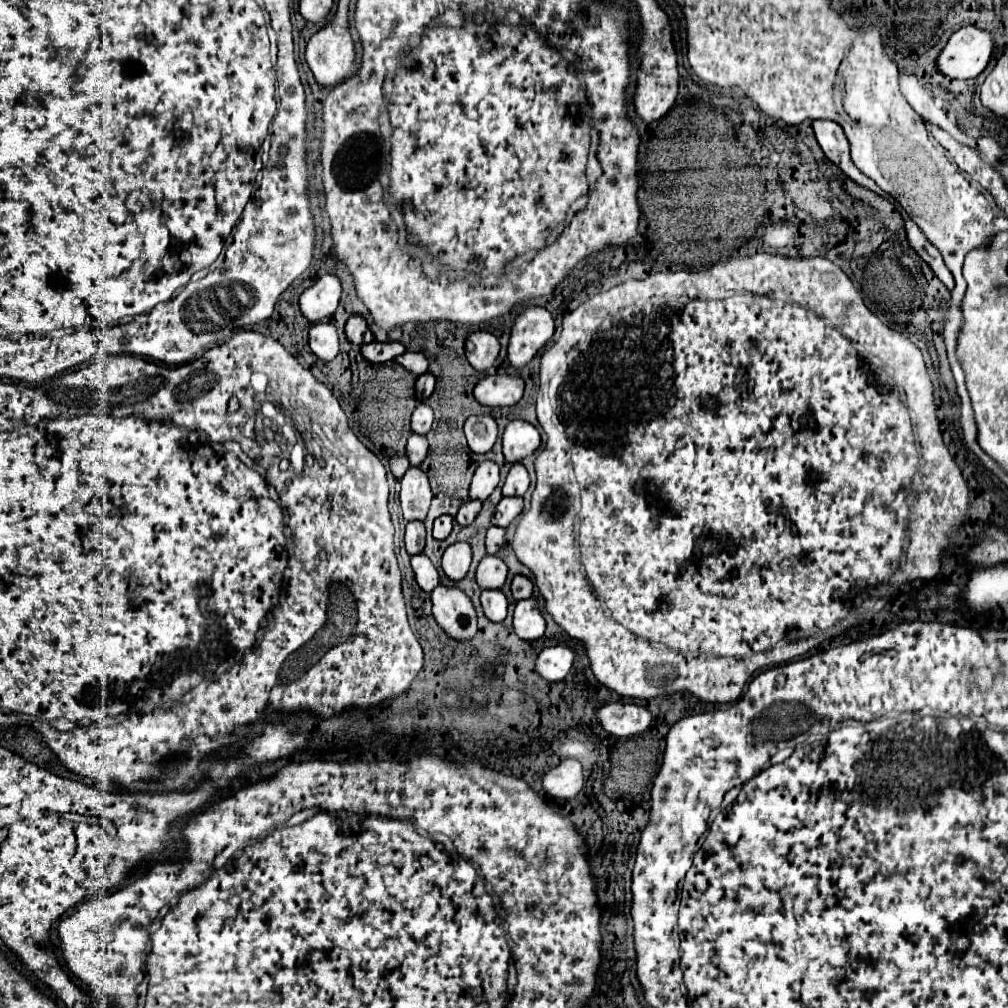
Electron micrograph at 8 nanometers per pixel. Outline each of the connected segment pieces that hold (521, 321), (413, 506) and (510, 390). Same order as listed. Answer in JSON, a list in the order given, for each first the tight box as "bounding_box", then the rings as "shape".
[{"bounding_box":[509,307,555,369],"shape":[[[527,307],[515,321],[509,339],[509,363],[523,369],[553,337],[555,323],[547,309]]]},{"bounding_box":[399,467,433,521],"shape":[[[409,467],[405,477],[401,479],[401,493],[399,493],[405,521],[425,521],[431,497],[433,493],[427,475],[419,467]]]},{"bounding_box":[475,375,523,407],"shape":[[[489,375],[475,387],[475,399],[487,407],[513,407],[523,397],[523,379],[513,375]]]}]

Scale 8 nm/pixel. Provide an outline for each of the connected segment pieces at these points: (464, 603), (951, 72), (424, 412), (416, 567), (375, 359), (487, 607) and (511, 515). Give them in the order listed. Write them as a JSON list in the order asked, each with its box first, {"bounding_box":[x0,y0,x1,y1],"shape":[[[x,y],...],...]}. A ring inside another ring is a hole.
[{"bounding_box":[431,585,477,641],"shape":[[[439,585],[431,593],[437,625],[455,641],[469,641],[477,633],[477,613],[471,599],[457,587]]]},{"bounding_box":[935,27,993,79],"shape":[[[961,27],[935,59],[935,67],[949,79],[973,79],[989,63],[993,51],[993,35],[977,27]]]},{"bounding_box":[411,403,433,435],"shape":[[[419,403],[411,417],[411,431],[417,435],[427,435],[433,423],[433,409],[427,403]]]},{"bounding_box":[411,553,439,593],"shape":[[[423,553],[421,555],[413,555],[411,557],[411,567],[413,567],[413,573],[415,573],[417,585],[425,593],[431,593],[439,585],[439,573],[433,567],[433,563],[429,561],[427,555],[423,555]]]},{"bounding_box":[361,341,405,363],"shape":[[[397,341],[393,343],[367,343],[361,347],[361,355],[369,361],[369,363],[387,363],[391,359],[395,359],[397,355],[403,355],[405,347]]]},{"bounding_box":[481,589,507,623],"shape":[[[499,589],[481,591],[481,605],[483,605],[485,617],[493,623],[501,623],[507,615],[507,599]]]},{"bounding_box":[491,497,523,527],"shape":[[[503,497],[497,505],[497,511],[495,511],[491,523],[497,527],[507,527],[521,511],[523,511],[523,499],[521,497]]]}]

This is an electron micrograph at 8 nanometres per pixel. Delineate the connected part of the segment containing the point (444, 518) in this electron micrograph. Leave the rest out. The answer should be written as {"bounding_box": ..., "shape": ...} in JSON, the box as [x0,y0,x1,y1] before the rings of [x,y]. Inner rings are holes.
{"bounding_box":[433,515,453,541],"shape":[[[441,515],[435,519],[435,525],[433,525],[433,537],[443,541],[449,537],[451,533],[451,523],[453,523],[453,517],[451,515]]]}

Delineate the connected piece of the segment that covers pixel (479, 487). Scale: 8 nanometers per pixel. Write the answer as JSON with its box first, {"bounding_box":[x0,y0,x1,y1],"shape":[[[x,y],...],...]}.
{"bounding_box":[469,461,499,501],"shape":[[[483,461],[473,475],[469,497],[485,501],[495,491],[497,483],[499,483],[499,467],[493,461]]]}

